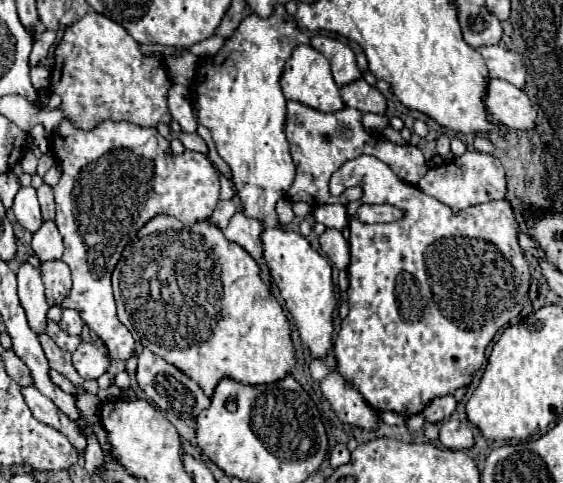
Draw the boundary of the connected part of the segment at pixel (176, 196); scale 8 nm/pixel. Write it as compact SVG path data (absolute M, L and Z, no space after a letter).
M62 119L54 129L50 139L50 149L54 159L58 155L62 179L54 187L56 199L56 227L64 239L64 257L62 261L72 269L72 291L68 299L64 299L62 307L76 309L84 323L104 341L108 355L114 359L128 359L136 349L136 341L132 333L120 323L116 317L116 303L112 297L110 275L114 265L120 259L122 249L128 245L130 237L154 215L168 213L180 219L182 223L196 223L200 219L208 219L220 199L220 183L218 171L212 161L194 151L184 151L182 155L174 155L170 151L170 141L166 141L156 129L140 127L130 121L102 121L94 129L78 129L72 119Z

